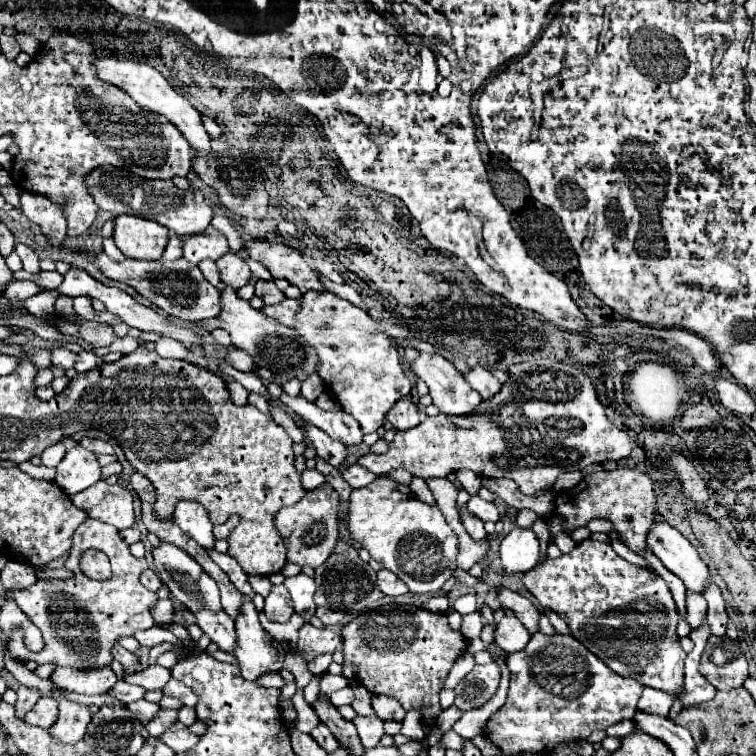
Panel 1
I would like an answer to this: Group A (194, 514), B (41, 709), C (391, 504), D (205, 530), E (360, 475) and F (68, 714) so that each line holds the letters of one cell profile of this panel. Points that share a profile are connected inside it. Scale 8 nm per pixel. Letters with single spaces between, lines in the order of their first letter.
A D
B
C
E
F

